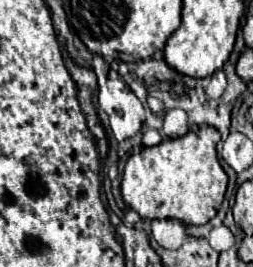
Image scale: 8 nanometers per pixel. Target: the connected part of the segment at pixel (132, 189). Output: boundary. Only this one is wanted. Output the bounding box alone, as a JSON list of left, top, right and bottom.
[122,127,228,225]

